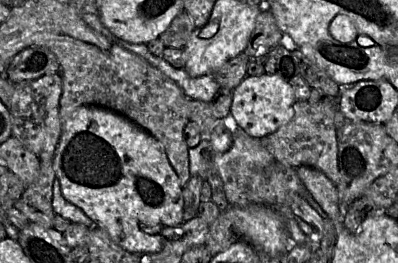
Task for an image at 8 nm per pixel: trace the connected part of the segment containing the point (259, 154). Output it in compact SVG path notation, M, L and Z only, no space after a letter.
M232 115L223 119L223 124L233 135L233 144L230 149L223 153L215 153L211 162L215 165L223 182L223 187L227 201L230 206L245 206L248 204L245 197L245 187L249 176L257 169L265 168L270 165L274 159L264 141L261 138L253 138L243 131L236 123Z

